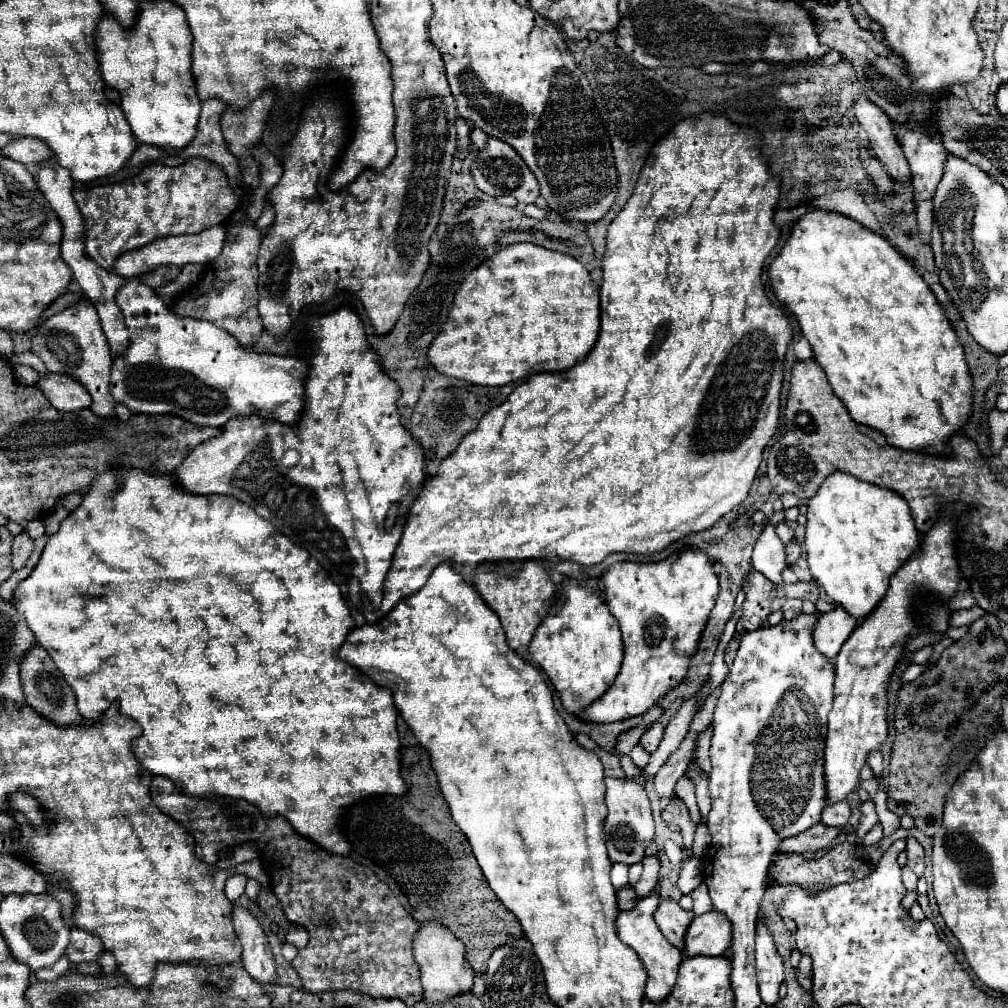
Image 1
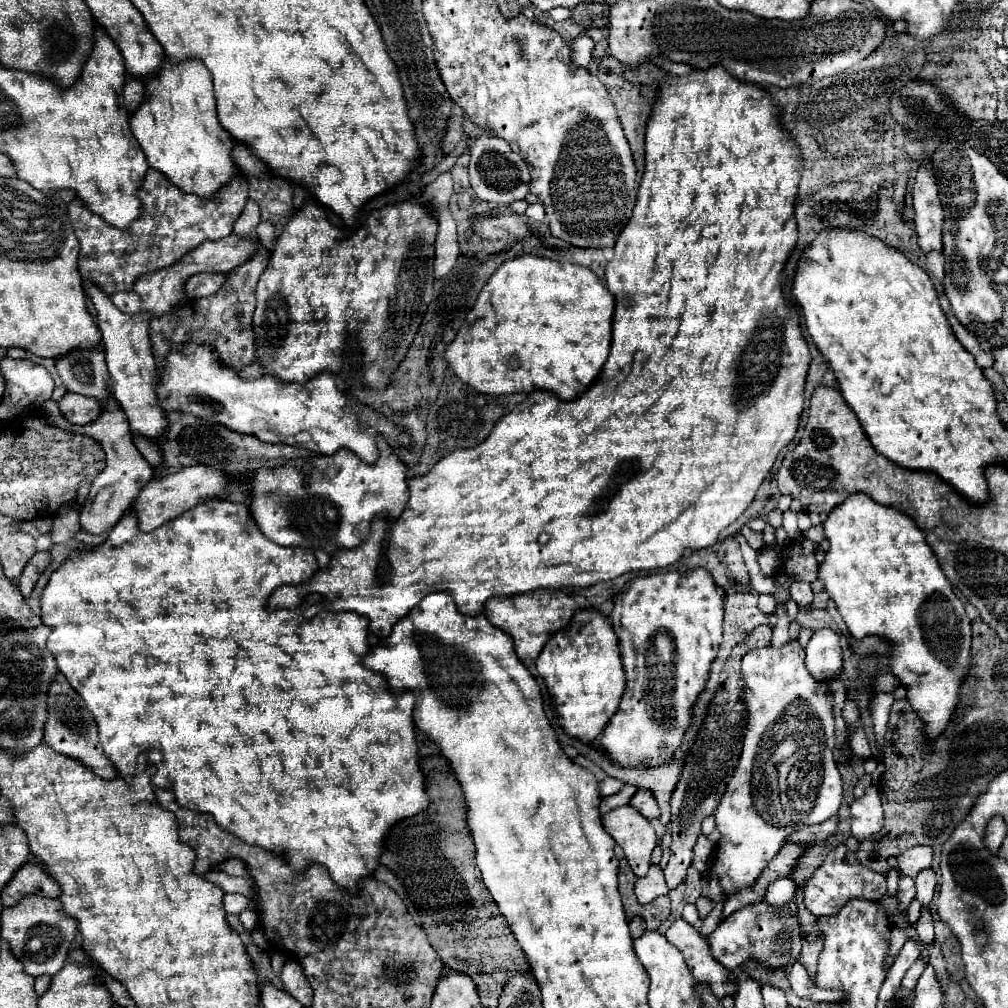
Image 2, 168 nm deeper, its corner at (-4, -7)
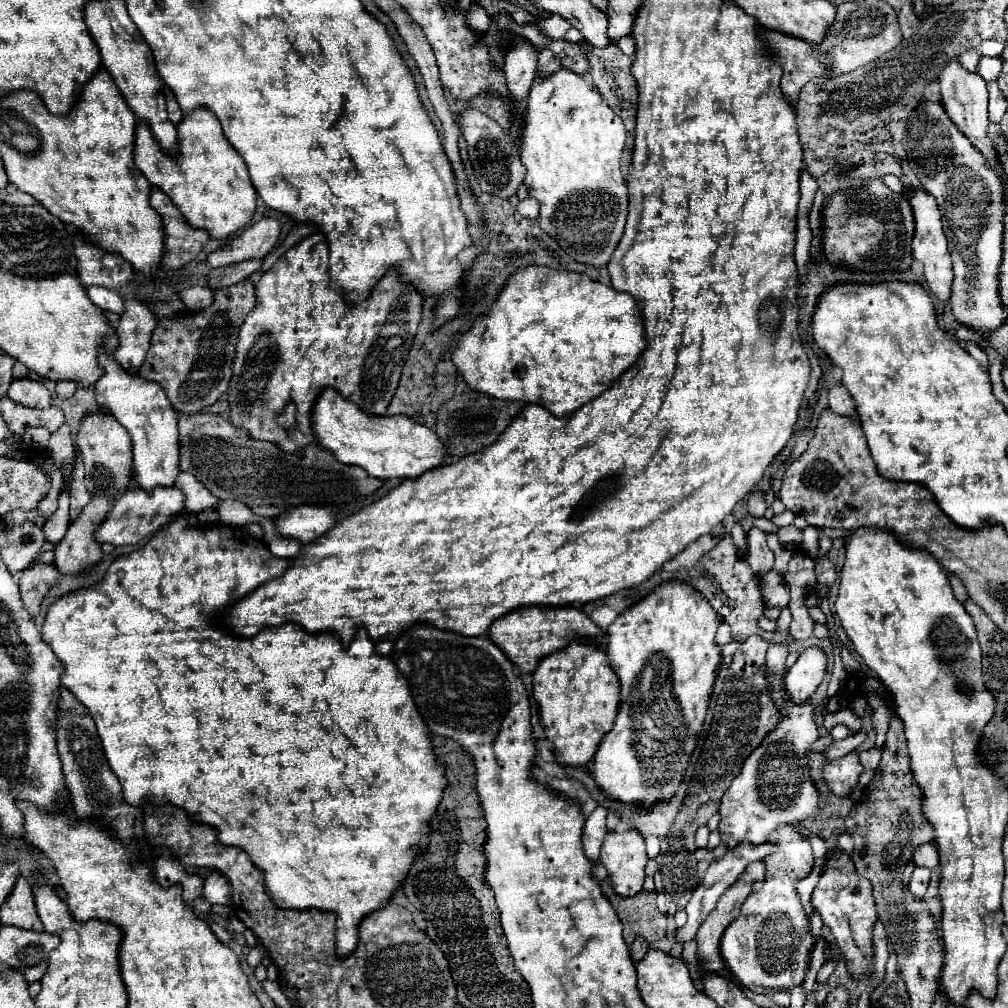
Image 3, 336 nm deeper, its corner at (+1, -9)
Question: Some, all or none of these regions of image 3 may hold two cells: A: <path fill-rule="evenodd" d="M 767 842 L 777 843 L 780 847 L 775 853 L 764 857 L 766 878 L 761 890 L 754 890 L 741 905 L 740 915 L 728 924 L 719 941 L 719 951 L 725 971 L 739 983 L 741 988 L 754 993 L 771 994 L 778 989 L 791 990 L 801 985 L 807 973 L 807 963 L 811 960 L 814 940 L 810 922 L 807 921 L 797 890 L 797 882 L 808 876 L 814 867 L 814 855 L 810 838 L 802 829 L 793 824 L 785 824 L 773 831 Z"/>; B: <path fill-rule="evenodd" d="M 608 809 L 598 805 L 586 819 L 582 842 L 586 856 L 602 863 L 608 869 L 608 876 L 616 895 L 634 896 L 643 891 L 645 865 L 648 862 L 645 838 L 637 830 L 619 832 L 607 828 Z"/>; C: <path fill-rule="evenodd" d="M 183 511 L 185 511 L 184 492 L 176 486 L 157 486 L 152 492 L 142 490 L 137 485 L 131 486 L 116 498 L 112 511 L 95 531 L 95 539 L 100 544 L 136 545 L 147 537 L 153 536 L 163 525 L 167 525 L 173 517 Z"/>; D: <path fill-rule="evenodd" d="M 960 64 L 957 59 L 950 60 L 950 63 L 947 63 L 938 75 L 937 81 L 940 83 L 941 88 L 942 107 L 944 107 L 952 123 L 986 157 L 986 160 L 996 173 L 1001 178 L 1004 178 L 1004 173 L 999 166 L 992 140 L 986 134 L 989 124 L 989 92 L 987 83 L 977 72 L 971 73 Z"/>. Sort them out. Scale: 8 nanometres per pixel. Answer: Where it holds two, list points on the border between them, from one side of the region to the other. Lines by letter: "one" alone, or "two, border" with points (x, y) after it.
A: one
B: two, border (609, 830), (605, 833), (601, 842), (599, 861)
C: one
D: one

